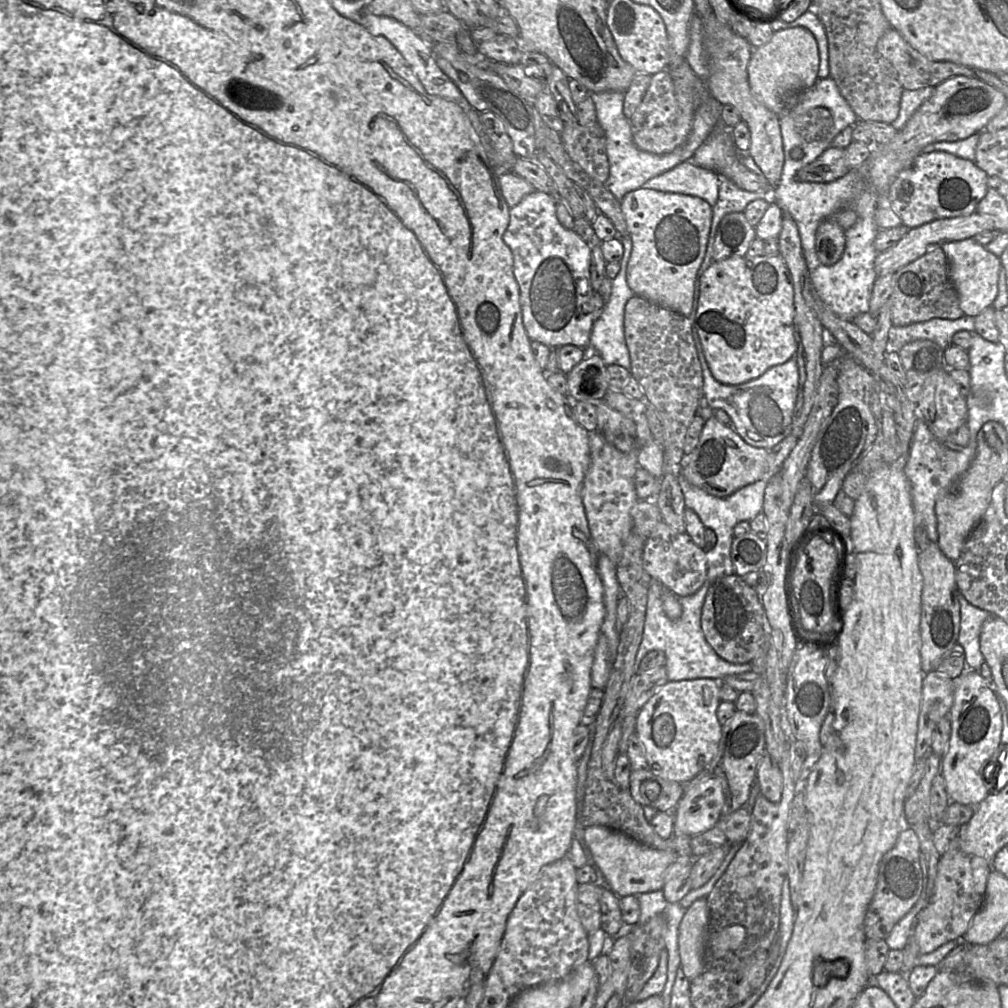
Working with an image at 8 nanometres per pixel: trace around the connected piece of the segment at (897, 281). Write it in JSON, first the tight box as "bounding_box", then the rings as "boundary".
{"bounding_box":[889,246,964,326],"boundary":[[[941,246],[932,247],[924,255],[895,272],[889,301],[893,326],[907,326],[934,318],[956,320],[964,316],[957,291],[948,275],[948,262]]]}

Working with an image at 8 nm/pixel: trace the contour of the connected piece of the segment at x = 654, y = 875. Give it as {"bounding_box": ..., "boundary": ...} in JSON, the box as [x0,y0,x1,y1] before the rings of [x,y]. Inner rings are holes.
{"bounding_box":[582,826,676,897],"boundary":[[[604,826],[586,827],[582,835],[594,865],[601,872],[604,884],[618,897],[662,890],[665,872],[676,860],[672,851],[645,846],[621,832]]]}

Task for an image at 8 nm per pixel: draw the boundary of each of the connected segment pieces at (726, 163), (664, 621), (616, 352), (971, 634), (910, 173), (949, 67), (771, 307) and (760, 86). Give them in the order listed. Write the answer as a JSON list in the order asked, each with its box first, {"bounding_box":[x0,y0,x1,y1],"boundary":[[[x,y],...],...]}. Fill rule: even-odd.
[{"bounding_box":[691,122,769,191],"boundary":[[[722,122],[716,124],[706,140],[695,151],[691,161],[697,166],[726,177],[747,191],[769,191],[764,175],[757,175],[744,166],[737,156],[731,129]]]},{"bounding_box":[634,580,752,681],"boundary":[[[656,580],[651,581],[649,585],[642,639],[634,661],[635,673],[638,672],[643,657],[652,650],[661,650],[665,653],[665,668],[669,681],[698,678],[722,681],[728,675],[752,671],[750,663],[735,664],[721,658],[705,638],[701,627],[701,614],[708,588],[711,585],[710,581],[705,581],[695,594],[678,597],[683,613],[677,620],[670,619],[664,611],[660,598],[662,585]]]},{"bounding_box":[591,235,634,371],"boundary":[[[619,235],[618,239],[620,239],[623,244],[624,254],[619,262],[619,273],[612,279],[612,291],[609,301],[605,304],[601,316],[594,322],[591,332],[591,347],[595,353],[601,356],[607,366],[613,364],[620,365],[630,371],[630,355],[624,335],[624,309],[627,301],[634,296],[634,292],[627,284],[627,265],[631,255],[632,241],[629,235]]]},{"bounding_box":[958,590,991,673],"boundary":[[[958,590],[960,603],[960,633],[958,644],[965,650],[967,667],[971,667],[980,673],[980,666],[985,661],[980,650],[980,633],[983,623],[991,616],[991,613],[970,604]]]},{"bounding_box":[889,152,988,229],"boundary":[[[947,152],[921,153],[913,164],[898,173],[889,189],[889,202],[892,210],[899,216],[902,224],[912,229],[934,220],[968,216],[976,212],[979,201],[985,196],[988,175],[969,161]]]},{"bounding_box":[877,29,975,90],"boundary":[[[889,29],[877,42],[877,51],[891,62],[898,73],[899,81],[904,90],[918,90],[936,87],[954,76],[975,77],[973,69],[947,61],[932,61],[922,55],[895,29]]]},{"bounding_box":[695,255,795,385],"boundary":[[[780,255],[732,256],[713,261],[699,279],[700,294],[695,314],[697,333],[714,378],[725,385],[738,385],[763,375],[773,366],[795,357],[794,288],[790,272]]]},{"bounding_box":[748,27,819,117],"boundary":[[[795,27],[776,31],[770,41],[754,48],[748,63],[748,82],[754,96],[780,117],[797,104],[796,94],[811,88],[818,80],[819,52],[812,33]]]}]

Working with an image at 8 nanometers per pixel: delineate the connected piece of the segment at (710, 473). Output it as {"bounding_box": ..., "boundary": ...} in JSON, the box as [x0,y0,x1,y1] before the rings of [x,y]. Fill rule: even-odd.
{"bounding_box":[681,415,771,498],"boundary":[[[713,415],[705,422],[694,451],[688,456],[684,455],[681,473],[692,485],[723,498],[756,481],[768,481],[768,470],[771,466],[770,449],[751,446],[734,428],[723,425]]]}

